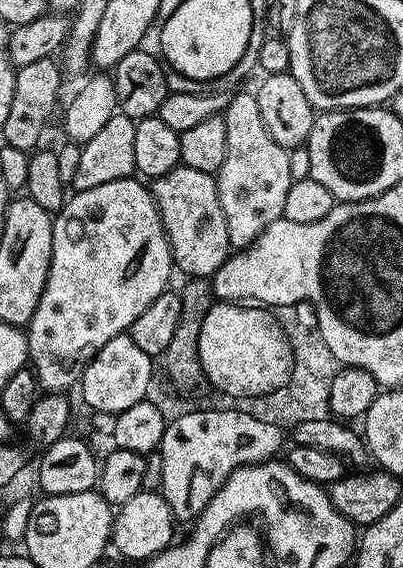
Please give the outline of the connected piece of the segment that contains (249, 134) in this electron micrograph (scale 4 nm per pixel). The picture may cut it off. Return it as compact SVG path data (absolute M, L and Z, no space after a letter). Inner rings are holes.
M250 90L243 91L240 95L232 94L228 98L222 117L225 121L225 161L217 172L219 200L221 209L225 213L231 246L235 249L242 249L250 247L262 231L269 225L273 225L273 221L283 218L285 193L289 193L293 182L289 173L289 150L277 145L269 129L265 129L265 121L261 121L261 109L257 106L257 97Z

